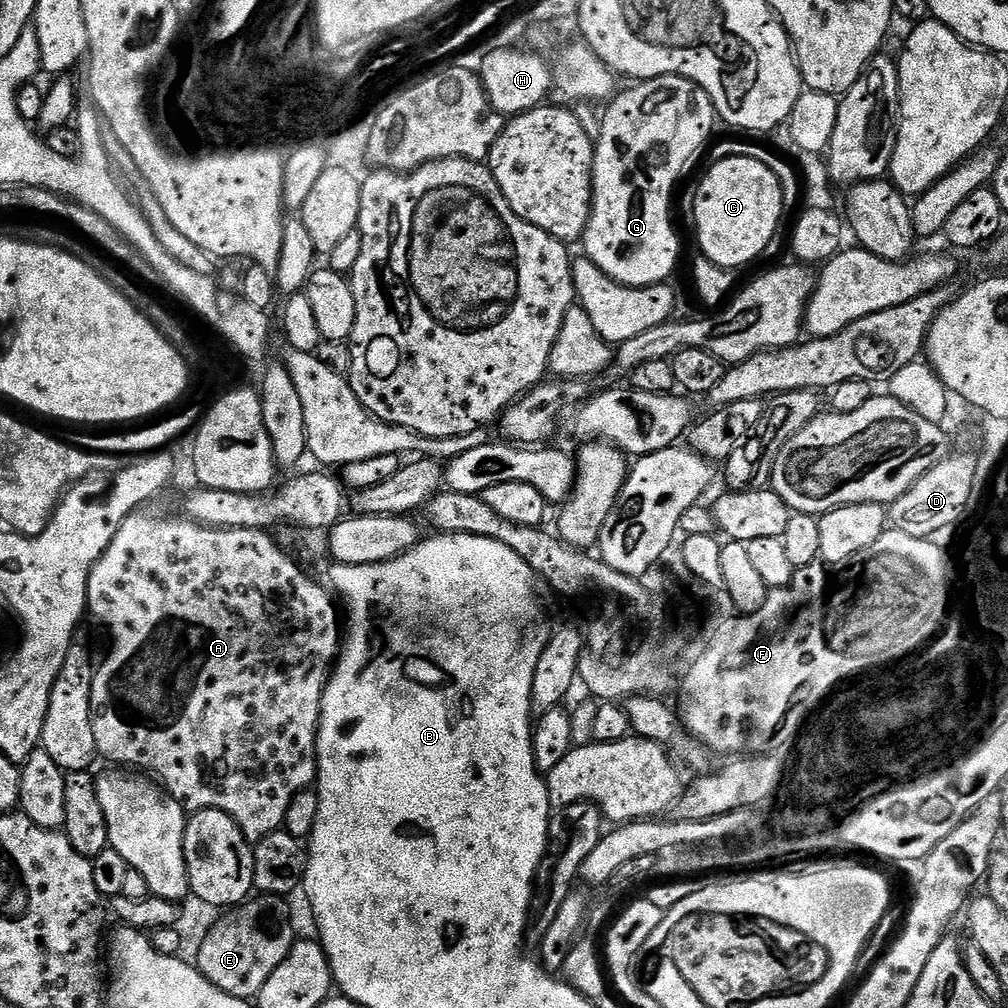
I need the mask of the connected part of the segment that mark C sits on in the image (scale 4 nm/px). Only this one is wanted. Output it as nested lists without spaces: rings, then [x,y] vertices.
[[[745,156],[720,160],[707,170],[692,208],[699,251],[718,266],[740,270],[743,264],[758,259],[767,250],[780,219],[785,219],[782,186],[762,162]]]

